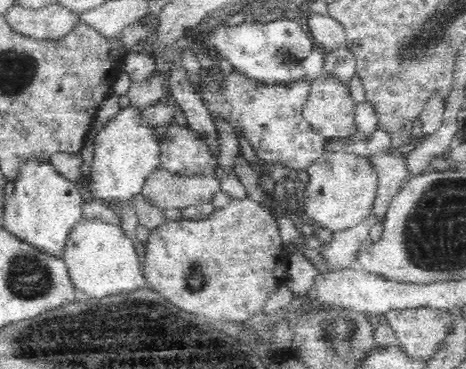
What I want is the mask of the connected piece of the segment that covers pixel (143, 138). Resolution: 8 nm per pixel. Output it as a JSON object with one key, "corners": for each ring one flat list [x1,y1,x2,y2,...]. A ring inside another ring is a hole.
{"corners":[[128,105,124,109,115,111,97,130,94,140,94,156,93,165,90,173,92,178,92,186,89,190,94,199,100,199,110,203,115,201,129,201,132,194,138,194,141,191,141,185,144,183,145,177,151,174,153,169,160,165,161,153,160,145,162,145,163,130,152,126,148,116,144,114,145,109]]}

